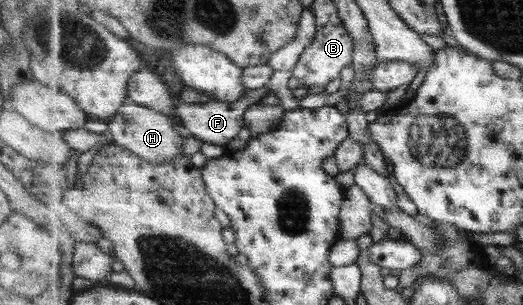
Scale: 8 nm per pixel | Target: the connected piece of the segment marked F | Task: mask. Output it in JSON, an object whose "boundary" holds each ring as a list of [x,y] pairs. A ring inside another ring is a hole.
{"boundary":[[[268,83],[257,89],[249,89],[246,95],[234,103],[226,103],[214,99],[201,104],[190,104],[181,102],[177,107],[178,117],[182,122],[183,129],[191,133],[194,138],[200,139],[201,142],[221,146],[226,148],[226,145],[242,131],[245,125],[245,113],[251,105],[260,103],[262,97],[266,97],[271,89]]]}

